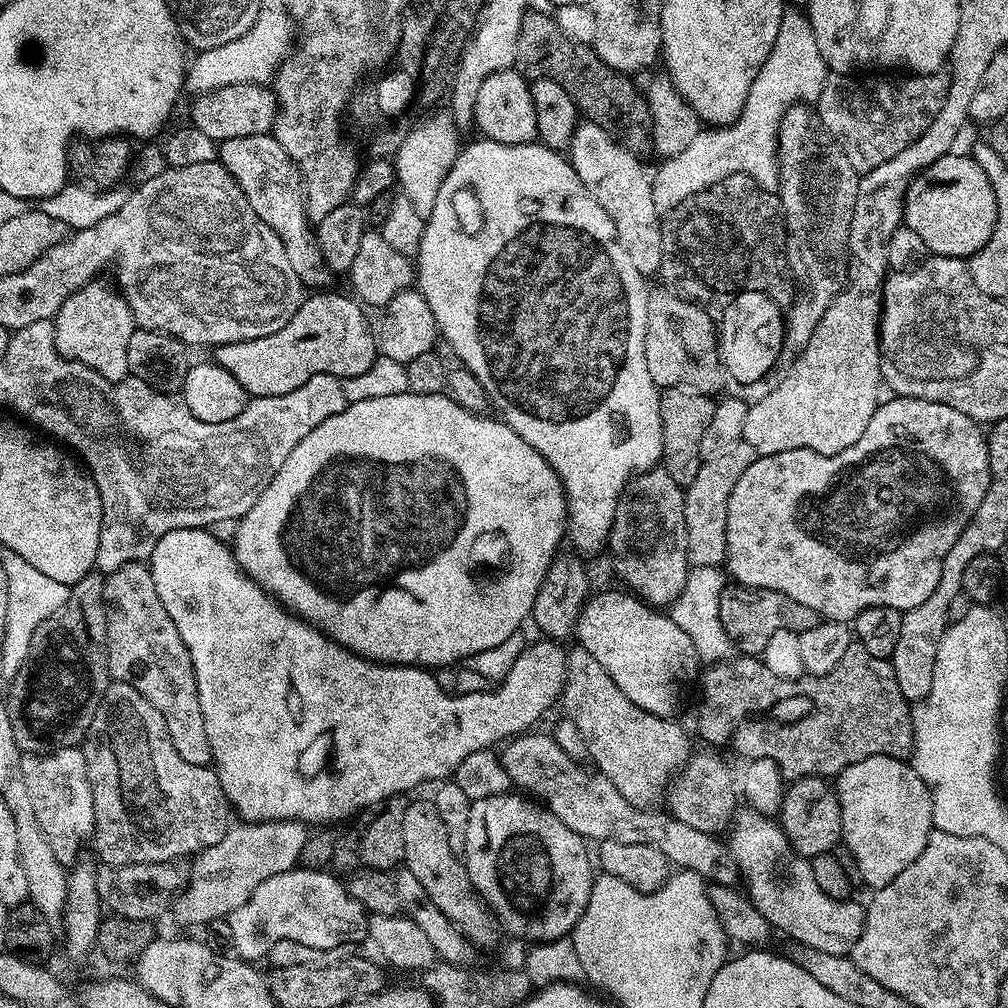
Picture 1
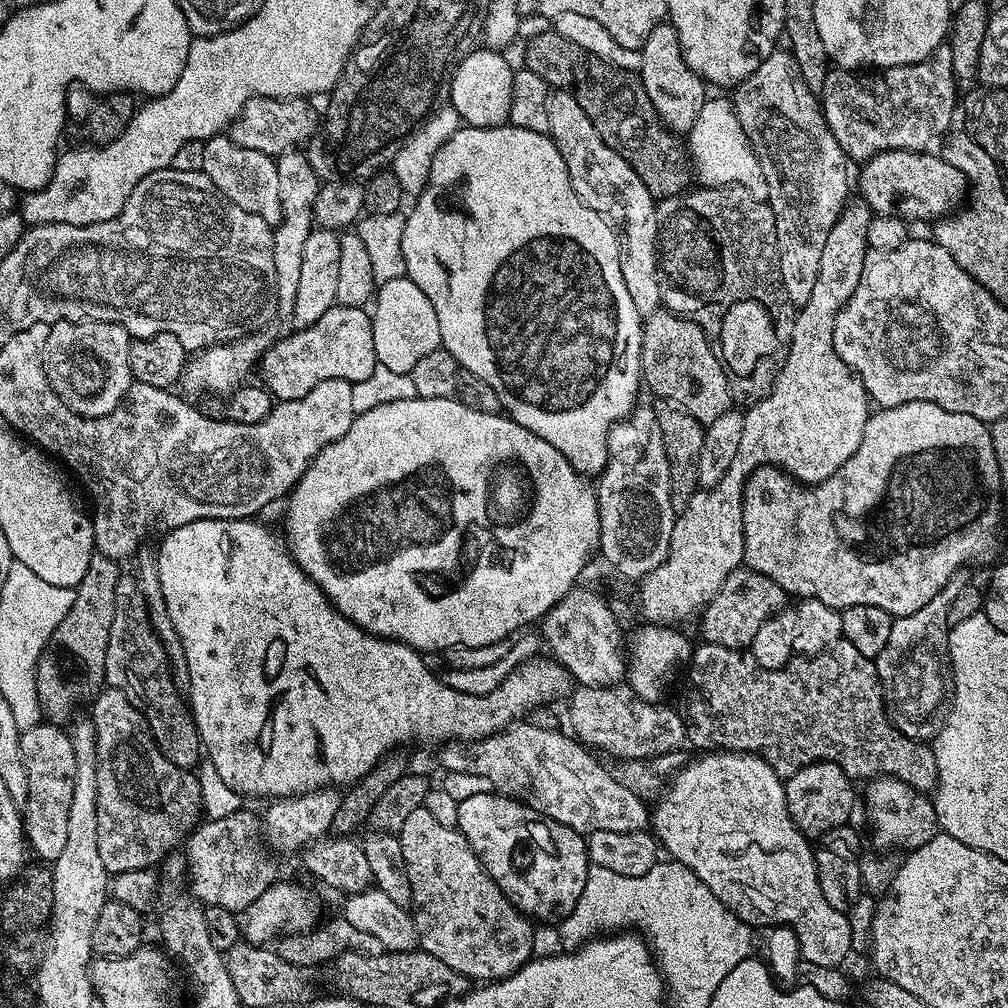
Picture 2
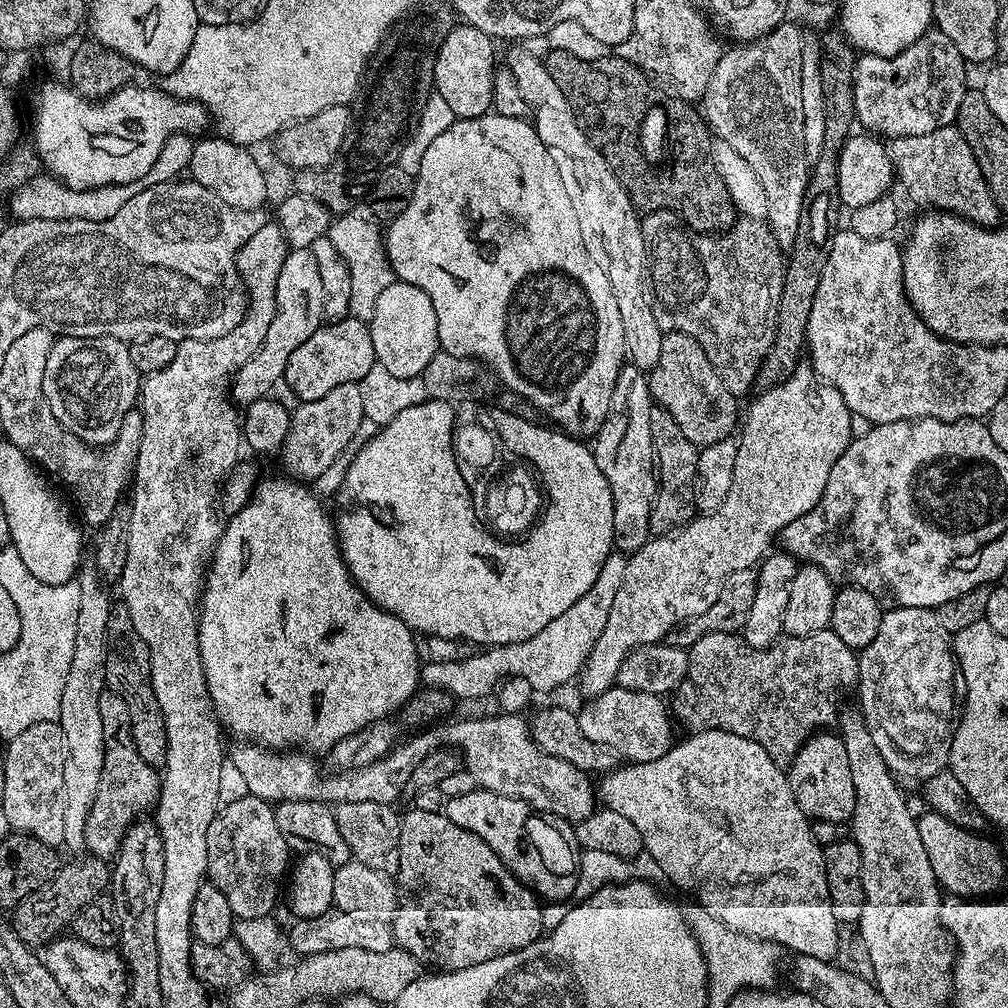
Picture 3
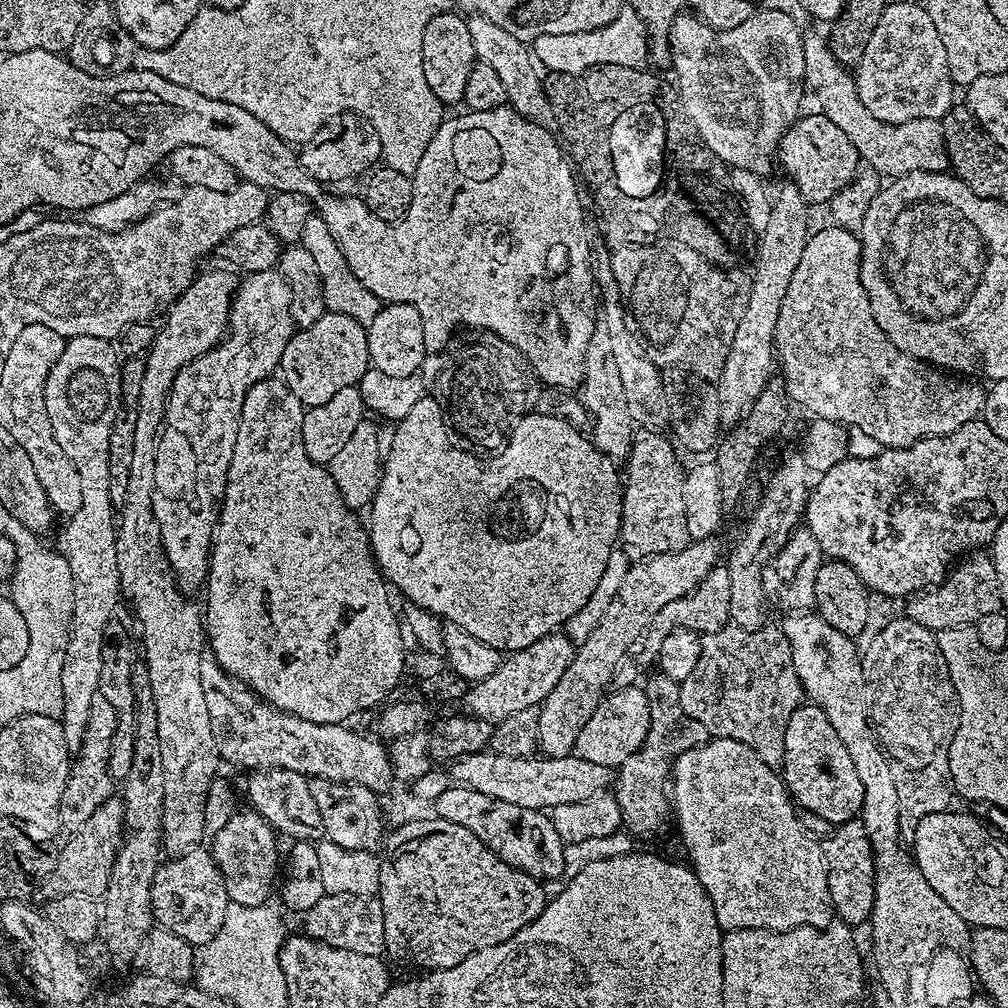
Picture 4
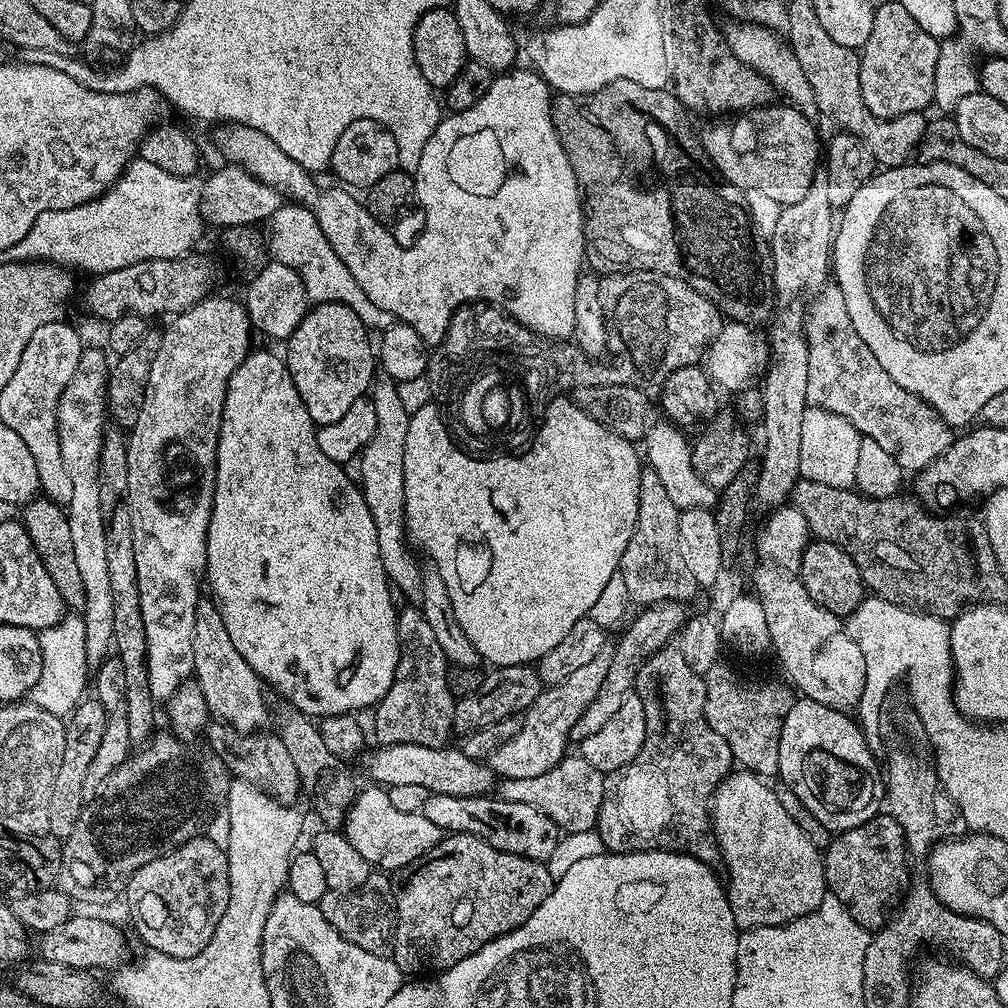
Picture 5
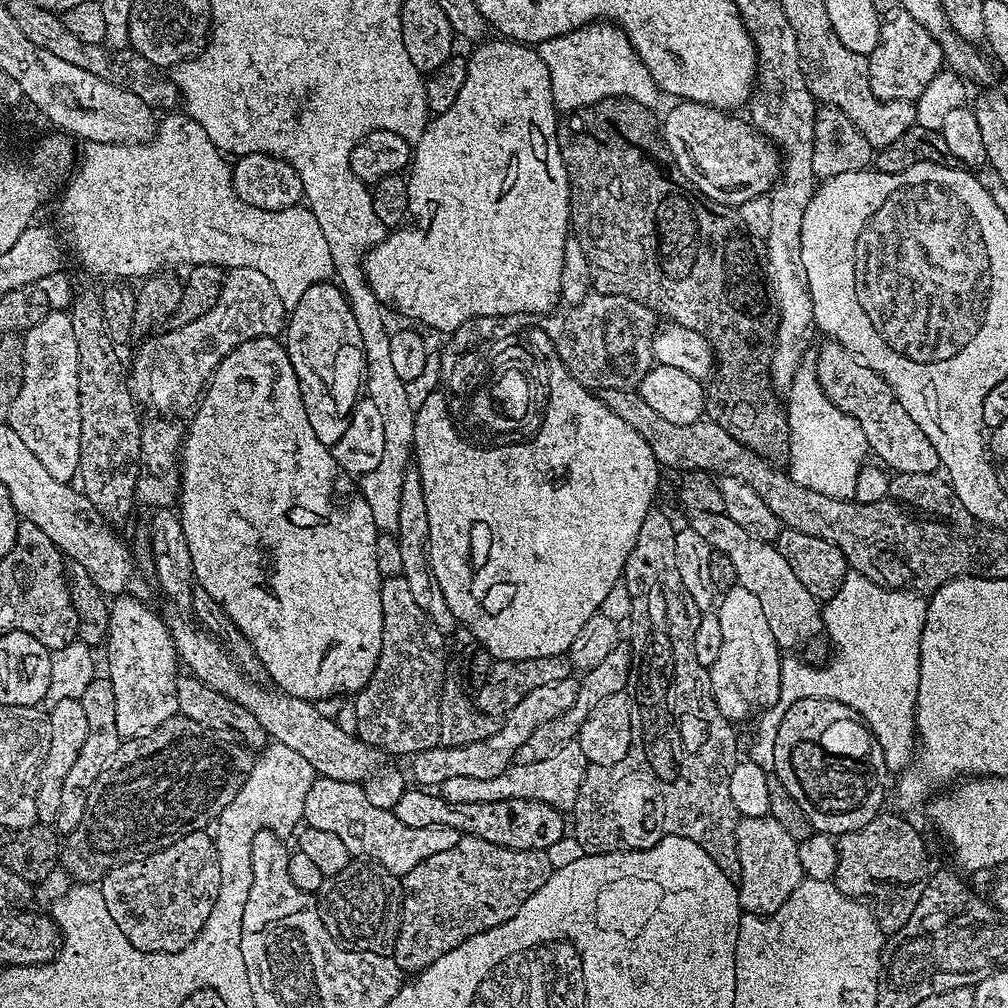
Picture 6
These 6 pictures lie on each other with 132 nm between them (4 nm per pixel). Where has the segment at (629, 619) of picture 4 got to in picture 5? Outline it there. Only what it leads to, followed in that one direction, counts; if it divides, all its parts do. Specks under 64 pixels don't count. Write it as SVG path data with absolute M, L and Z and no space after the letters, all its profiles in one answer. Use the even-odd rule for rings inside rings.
M602 651L594 657L594 662L590 662L590 666L581 666L576 673L570 674L570 678L566 678L566 682L545 687L540 697L523 713L518 734L514 734L510 742L502 742L494 754L487 756L486 763L493 773L506 780L536 778L563 760L569 751L572 728L578 718L582 718L586 706L594 702L594 694L602 690L602 681L606 678L606 670L610 670L611 661L612 652Z

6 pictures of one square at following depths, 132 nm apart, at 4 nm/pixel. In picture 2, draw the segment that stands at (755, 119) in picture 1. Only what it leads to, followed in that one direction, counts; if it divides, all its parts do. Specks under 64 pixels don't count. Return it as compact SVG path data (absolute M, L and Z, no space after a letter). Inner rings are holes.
M704 103L702 110L698 110L698 118L692 131L687 133L686 148L690 153L695 179L700 180L701 185L710 188L744 188L754 198L767 200L766 174L762 174L762 166L758 162L756 152L746 138L736 117L735 107L731 103Z

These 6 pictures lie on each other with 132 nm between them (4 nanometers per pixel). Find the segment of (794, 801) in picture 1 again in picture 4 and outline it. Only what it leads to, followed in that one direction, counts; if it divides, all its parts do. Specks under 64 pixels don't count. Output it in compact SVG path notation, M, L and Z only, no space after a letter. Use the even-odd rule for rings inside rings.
M805 702L790 716L790 726L786 726L786 758L782 769L782 779L788 795L803 811L813 812L826 818L826 822L837 826L857 819L864 805L862 778L850 759L842 738L830 726L830 718L818 705Z

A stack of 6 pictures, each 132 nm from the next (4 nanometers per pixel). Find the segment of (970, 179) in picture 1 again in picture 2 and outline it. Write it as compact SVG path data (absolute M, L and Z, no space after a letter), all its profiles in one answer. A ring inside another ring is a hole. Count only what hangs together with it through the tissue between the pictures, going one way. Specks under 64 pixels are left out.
M886 150L863 161L859 195L873 213L895 214L905 222L935 222L955 213L957 208L965 203L970 189L962 170L950 166L950 162L946 162L943 155L931 156L930 153L928 150Z

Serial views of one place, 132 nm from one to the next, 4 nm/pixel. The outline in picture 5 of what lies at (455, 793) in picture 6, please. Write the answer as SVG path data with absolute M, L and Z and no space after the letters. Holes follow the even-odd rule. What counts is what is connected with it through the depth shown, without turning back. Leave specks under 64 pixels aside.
M568 754L536 778L501 779L498 784L498 796L506 802L522 802L526 806L534 806L534 810L542 810L542 814L546 814L546 818L553 820L557 828L565 833L590 832L595 829L602 806L604 778L605 773L594 770L594 766L590 766L584 756Z

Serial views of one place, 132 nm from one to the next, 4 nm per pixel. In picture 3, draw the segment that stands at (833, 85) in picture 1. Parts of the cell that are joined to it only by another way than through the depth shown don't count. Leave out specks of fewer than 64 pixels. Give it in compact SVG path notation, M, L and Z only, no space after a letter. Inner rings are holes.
M938 30L922 34L914 46L906 46L906 50L893 56L857 55L856 65L852 67L852 93L859 127L880 138L895 138L930 134L939 128L955 125L958 106L962 106L964 93L970 88L967 70L966 62L962 54L958 54L954 42Z

